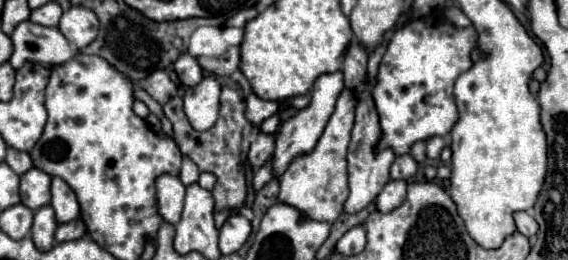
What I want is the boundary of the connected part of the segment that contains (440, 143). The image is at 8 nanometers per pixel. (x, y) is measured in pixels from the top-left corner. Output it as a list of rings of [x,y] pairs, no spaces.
[[[431,137],[427,141],[427,157],[429,159],[439,159],[439,153],[441,153],[443,147],[445,147],[445,141],[441,137]]]

